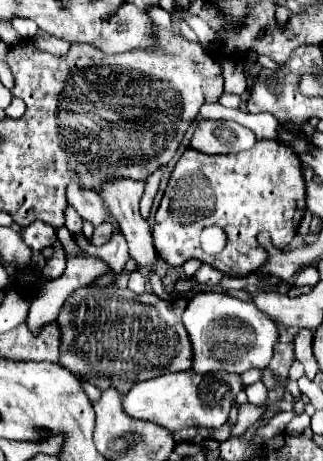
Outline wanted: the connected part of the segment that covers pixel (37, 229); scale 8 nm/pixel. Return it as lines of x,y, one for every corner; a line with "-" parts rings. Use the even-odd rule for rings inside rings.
33,222
29,226
23,228
21,238
25,240
27,246
31,246
33,250
33,264
39,264
37,268
43,266
43,258
41,258
41,248
51,246
57,240
57,230
51,224
41,224
41,222

